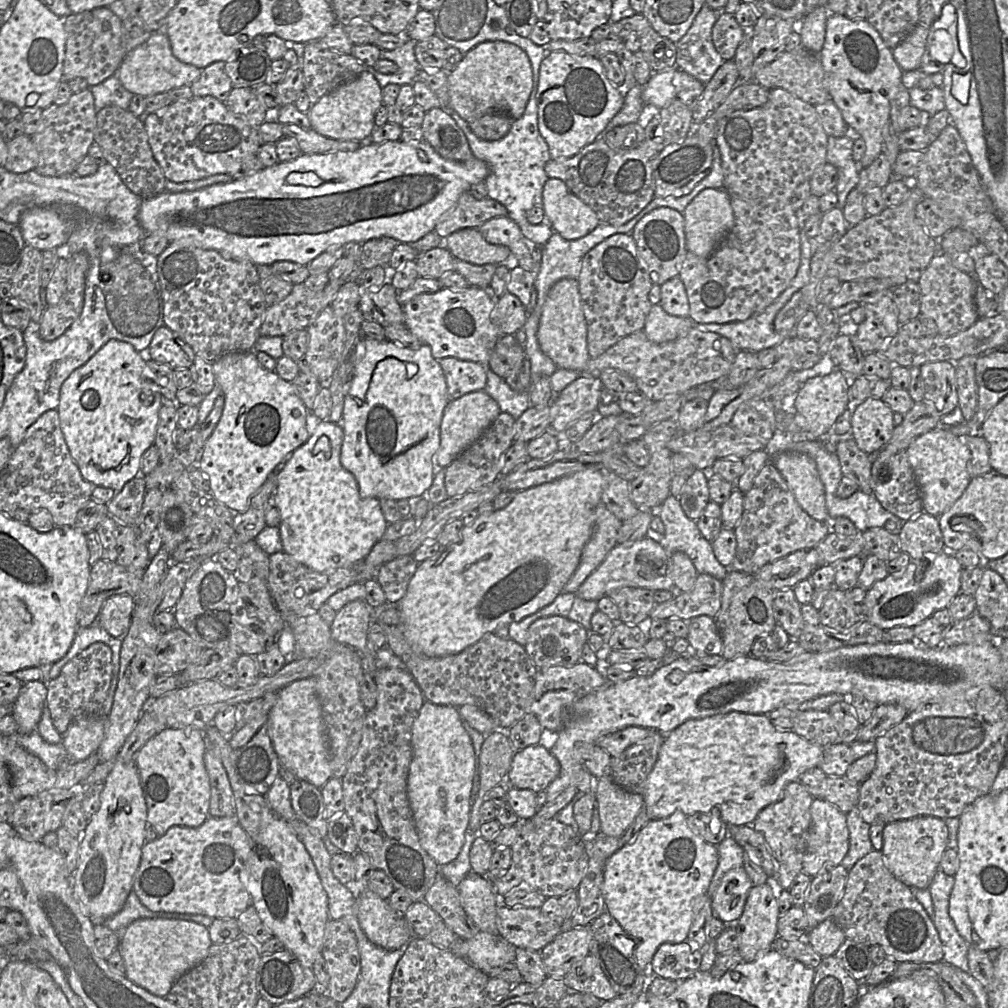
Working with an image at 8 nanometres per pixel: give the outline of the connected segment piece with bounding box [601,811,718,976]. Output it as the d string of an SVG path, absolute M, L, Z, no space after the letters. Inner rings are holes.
M675 811L668 817L649 820L630 843L611 855L604 866L602 895L608 912L635 942L635 960L644 975L652 974L652 958L663 943L685 942L696 914L706 901L706 894L718 865L717 846L706 842L688 827L686 815Z

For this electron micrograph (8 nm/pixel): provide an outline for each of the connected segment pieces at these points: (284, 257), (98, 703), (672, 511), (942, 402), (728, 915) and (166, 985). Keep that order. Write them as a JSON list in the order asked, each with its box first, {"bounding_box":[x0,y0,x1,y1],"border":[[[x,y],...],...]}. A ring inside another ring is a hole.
[{"bounding_box":[138,140,489,265],"border":[[[400,140],[363,145],[356,150],[320,154],[301,153],[296,159],[264,167],[241,179],[195,191],[164,191],[143,199],[138,219],[146,235],[162,234],[170,242],[186,242],[215,250],[224,258],[271,265],[291,261],[308,265],[333,245],[364,243],[383,236],[413,243],[434,231],[438,219],[454,206],[460,195],[489,174],[487,164],[475,156],[464,162],[441,157],[425,140],[406,144]]]},{"bounding_box":[46,643,112,735],"border":[[[94,643],[90,645],[87,649],[77,654],[73,659],[71,659],[68,663],[64,665],[64,667],[61,669],[59,676],[47,683],[46,706],[50,711],[52,723],[55,729],[58,731],[58,733],[63,735],[74,721],[82,717],[106,717],[107,718],[109,716],[110,711],[108,714],[102,715],[102,708],[110,689],[111,679],[112,679],[112,652],[111,649],[104,643]]]},{"bounding_box":[655,495,731,580],"border":[[[669,495],[655,512],[665,527],[659,543],[668,554],[683,552],[691,559],[698,574],[724,580],[731,568],[726,568],[717,560],[712,543],[701,534],[696,521],[685,515],[678,497]]]},{"bounding_box":[921,362,958,416],"border":[[[929,362],[921,365],[924,400],[935,403],[942,416],[958,406],[956,364]]]},{"bounding_box":[713,866,753,926],"border":[[[742,866],[729,870],[723,876],[713,898],[715,917],[726,925],[737,926],[752,886],[753,883]]]},{"bounding_box":[118,918,211,998],"border":[[[142,918],[127,927],[118,950],[125,962],[126,977],[151,994],[165,998],[180,977],[207,957],[211,945],[209,929],[193,921]]]}]

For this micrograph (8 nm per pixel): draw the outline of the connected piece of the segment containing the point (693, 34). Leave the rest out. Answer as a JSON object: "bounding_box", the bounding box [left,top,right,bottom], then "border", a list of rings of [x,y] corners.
{"bounding_box":[676,4,726,85],"border":[[[705,4],[696,15],[690,29],[676,43],[676,67],[693,76],[704,85],[706,85],[717,72],[717,70],[726,62],[715,49],[712,30],[719,16],[724,12],[722,10],[713,10]]]}

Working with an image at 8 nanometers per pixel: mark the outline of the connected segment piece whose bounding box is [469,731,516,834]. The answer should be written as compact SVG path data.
M506 731L485 735L480 754L479 791L470 812L470 831L478 834L482 824L480 808L485 802L485 796L495 786L505 784L515 753Z

